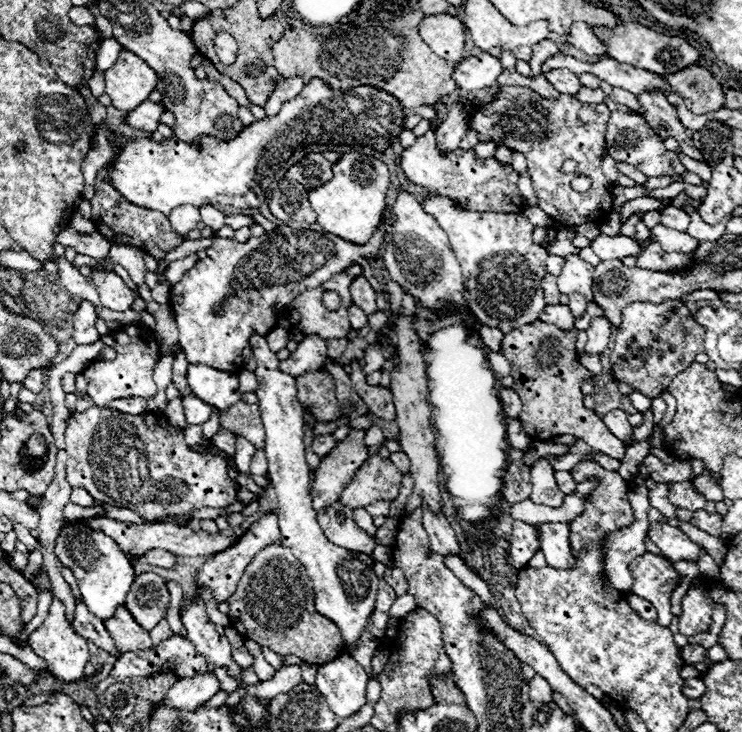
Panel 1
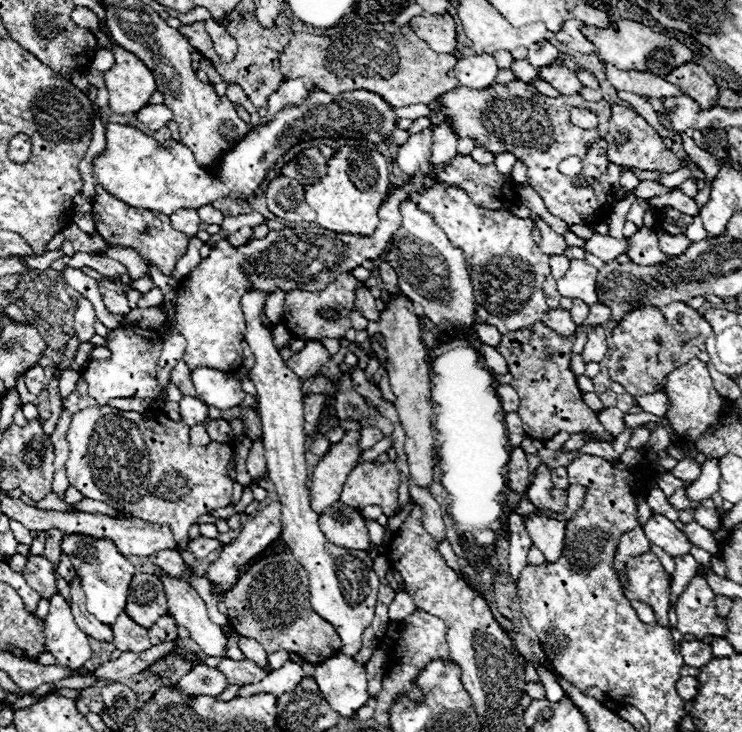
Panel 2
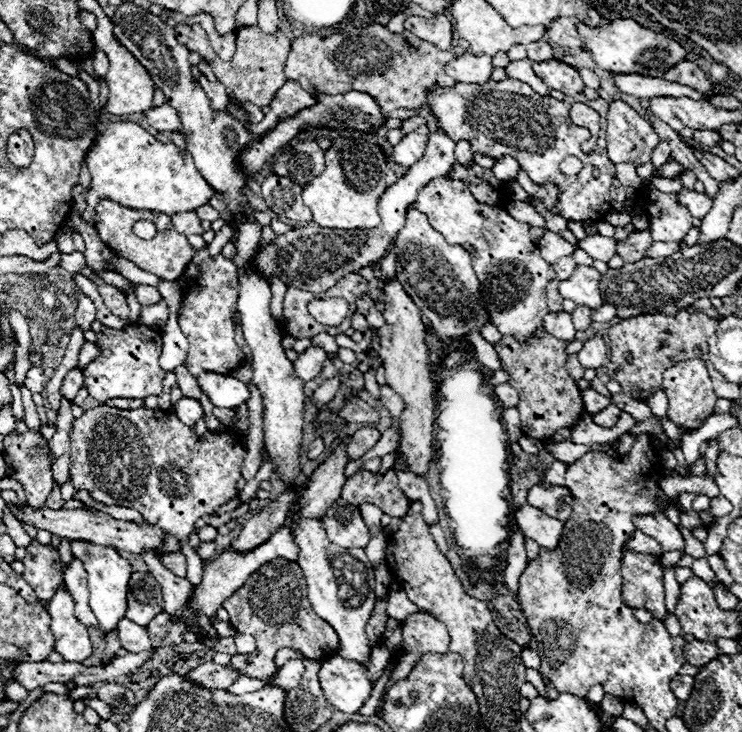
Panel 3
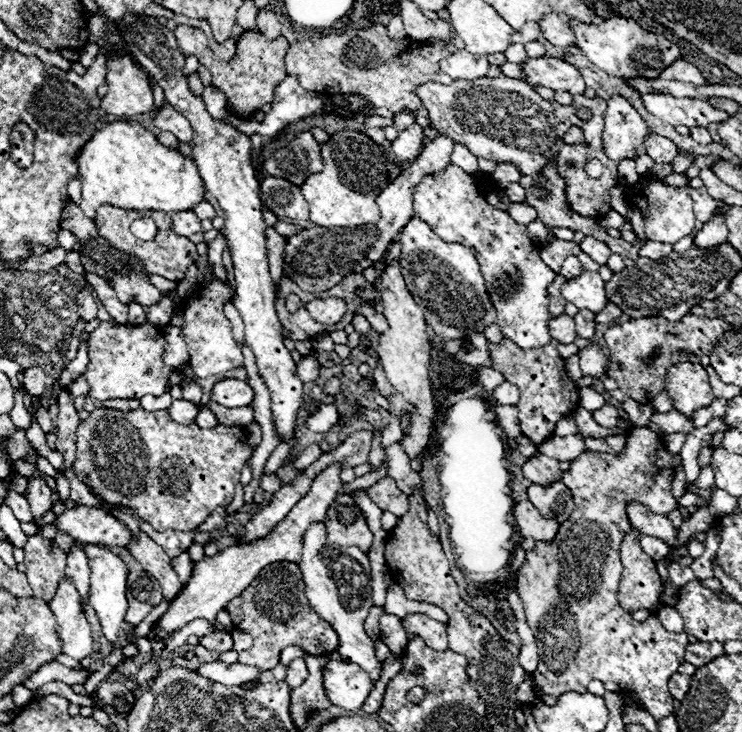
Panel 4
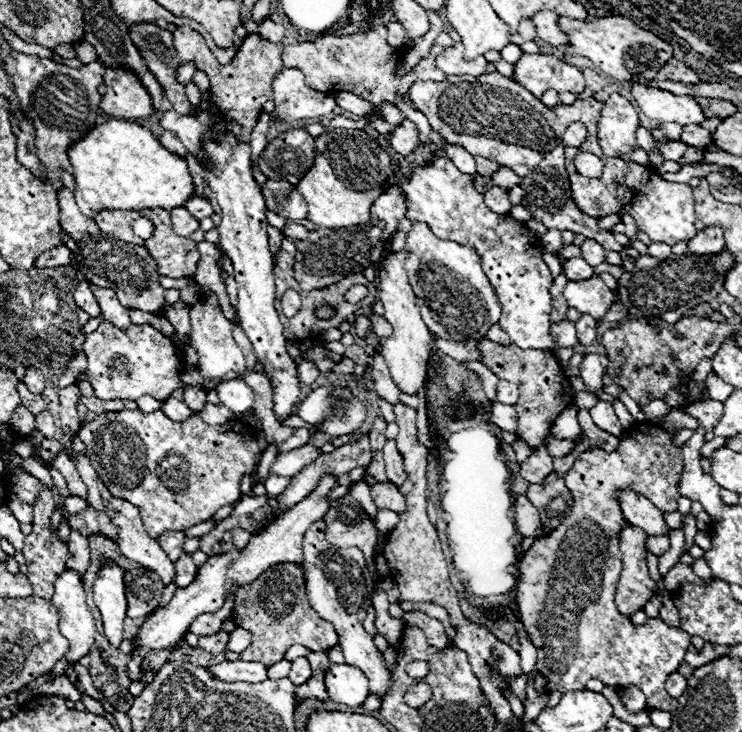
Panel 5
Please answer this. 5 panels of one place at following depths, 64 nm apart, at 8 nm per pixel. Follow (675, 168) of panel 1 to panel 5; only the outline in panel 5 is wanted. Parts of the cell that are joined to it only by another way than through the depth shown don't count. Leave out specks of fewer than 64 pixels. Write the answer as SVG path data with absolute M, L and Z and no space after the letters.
M610 94L598 120L598 144L604 156L620 158L636 146L636 128L640 120L634 106L620 94Z

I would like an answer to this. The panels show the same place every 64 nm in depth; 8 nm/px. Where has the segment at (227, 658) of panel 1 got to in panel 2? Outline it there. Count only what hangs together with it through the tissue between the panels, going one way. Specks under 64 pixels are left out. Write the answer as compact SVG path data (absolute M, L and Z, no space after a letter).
M168 574L160 576L164 584L164 594L168 598L168 614L176 620L178 626L186 628L192 640L208 654L208 656L226 656L226 636L220 626L210 622L206 604L198 596L198 592L184 580L172 578Z

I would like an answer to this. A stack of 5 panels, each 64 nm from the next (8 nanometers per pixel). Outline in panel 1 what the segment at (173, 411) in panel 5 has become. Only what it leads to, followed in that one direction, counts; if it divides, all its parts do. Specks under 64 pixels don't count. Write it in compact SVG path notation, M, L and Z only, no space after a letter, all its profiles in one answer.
M184 396L182 406L184 406L184 416L186 416L188 424L204 424L210 418L212 410L214 410L212 406L204 404L196 396Z

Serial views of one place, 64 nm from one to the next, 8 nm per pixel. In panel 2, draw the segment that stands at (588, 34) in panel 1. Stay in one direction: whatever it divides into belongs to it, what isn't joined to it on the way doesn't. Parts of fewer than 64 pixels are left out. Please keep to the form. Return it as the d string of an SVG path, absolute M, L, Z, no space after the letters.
M566 20L566 22L562 24L562 28L560 28L558 32L554 32L554 38L556 38L560 44L572 48L572 50L590 54L590 52L594 52L594 44L590 44L590 42L584 38L584 34L580 32L580 26L582 26L580 20Z

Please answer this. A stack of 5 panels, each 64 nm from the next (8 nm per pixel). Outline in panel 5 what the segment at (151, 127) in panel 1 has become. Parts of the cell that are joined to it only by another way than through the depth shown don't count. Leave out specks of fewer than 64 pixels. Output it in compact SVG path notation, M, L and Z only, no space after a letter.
M168 110L162 120L160 120L164 130L172 130L182 144L190 150L190 154L198 160L198 164L202 166L204 160L204 148L202 148L202 136L206 132L206 128L212 124L212 118L206 110L202 110L196 118L192 116L182 116L176 110Z

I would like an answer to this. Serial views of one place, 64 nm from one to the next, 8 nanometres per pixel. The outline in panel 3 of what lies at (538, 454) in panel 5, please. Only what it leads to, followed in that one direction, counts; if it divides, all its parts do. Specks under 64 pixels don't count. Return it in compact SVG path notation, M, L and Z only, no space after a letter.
M554 460L554 462L552 462L552 466L542 474L542 482L564 486L564 474L566 474L566 464L562 464L562 462Z

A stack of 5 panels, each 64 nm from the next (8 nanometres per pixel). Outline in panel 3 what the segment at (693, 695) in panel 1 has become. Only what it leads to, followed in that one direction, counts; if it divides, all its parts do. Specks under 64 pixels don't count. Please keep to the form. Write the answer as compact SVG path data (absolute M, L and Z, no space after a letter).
M678 674L672 678L672 692L674 696L678 696L678 700L686 700L692 692L692 686L694 686L694 678L692 676L684 676L684 674Z

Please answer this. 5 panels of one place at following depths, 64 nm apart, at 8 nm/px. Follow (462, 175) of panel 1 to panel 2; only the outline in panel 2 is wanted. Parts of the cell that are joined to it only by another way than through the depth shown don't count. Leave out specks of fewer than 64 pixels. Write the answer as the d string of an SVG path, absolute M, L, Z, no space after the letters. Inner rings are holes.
M424 130L418 134L412 134L406 144L398 146L396 152L396 164L408 174L412 176L416 170L420 170L422 166L426 166L428 158L430 158L430 146L432 146L432 130ZM454 156L448 166L442 166L442 176L436 182L458 184L480 208L510 210L518 204L512 176L500 176L496 166L482 166L472 156Z

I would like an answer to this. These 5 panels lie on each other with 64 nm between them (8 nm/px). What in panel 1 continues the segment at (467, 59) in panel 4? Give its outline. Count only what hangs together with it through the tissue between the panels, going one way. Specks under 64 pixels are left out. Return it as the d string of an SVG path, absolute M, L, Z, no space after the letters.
M484 52L480 56L468 56L460 60L452 72L452 78L456 80L456 86L460 90L472 92L472 90L494 86L500 72L502 72L502 66L498 58Z

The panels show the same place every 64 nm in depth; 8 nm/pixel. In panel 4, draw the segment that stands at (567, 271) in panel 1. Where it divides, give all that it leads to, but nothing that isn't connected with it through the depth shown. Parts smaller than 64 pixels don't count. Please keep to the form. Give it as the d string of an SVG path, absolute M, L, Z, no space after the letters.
M586 270L582 276L572 278L564 284L562 296L572 302L576 308L586 308L594 314L602 312L608 304L606 290L604 290L604 280L600 278L598 272Z

